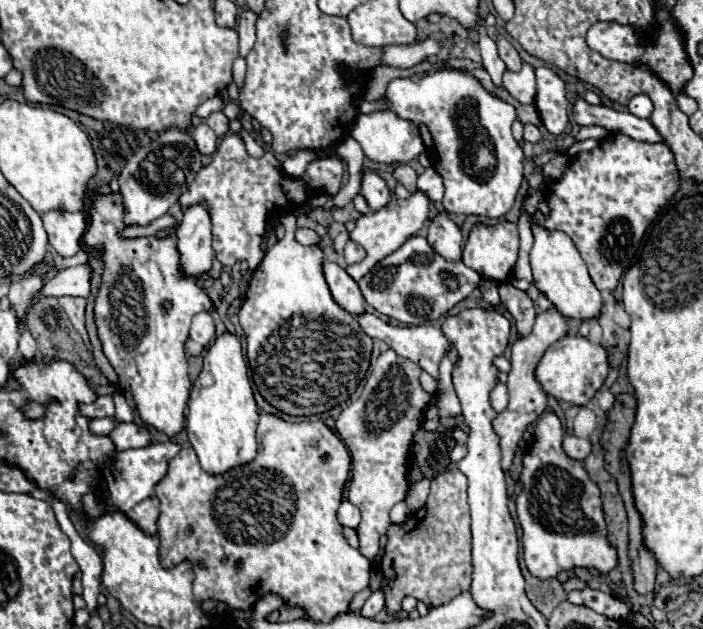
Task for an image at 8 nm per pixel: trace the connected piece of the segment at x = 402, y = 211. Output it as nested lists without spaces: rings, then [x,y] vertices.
[[[417,190],[417,192],[415,192],[411,198],[407,198],[407,200],[391,198],[391,200],[387,202],[387,206],[383,206],[381,210],[369,212],[369,214],[361,216],[361,218],[357,220],[357,224],[355,224],[355,230],[351,232],[351,240],[357,242],[357,244],[361,244],[363,248],[367,248],[367,258],[365,258],[363,262],[359,262],[359,264],[347,266],[345,272],[347,272],[353,280],[363,278],[381,258],[385,258],[385,256],[389,256],[391,252],[395,252],[407,238],[415,236],[415,234],[421,230],[423,222],[425,222],[427,216],[429,216],[429,208],[431,208],[429,196],[427,196],[425,192],[421,192],[421,190]]]

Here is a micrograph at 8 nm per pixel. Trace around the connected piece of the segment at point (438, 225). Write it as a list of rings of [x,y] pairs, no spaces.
[[[439,214],[431,220],[427,240],[433,246],[433,250],[441,254],[445,260],[461,262],[463,236],[459,232],[459,226],[453,220],[449,220],[445,214]]]

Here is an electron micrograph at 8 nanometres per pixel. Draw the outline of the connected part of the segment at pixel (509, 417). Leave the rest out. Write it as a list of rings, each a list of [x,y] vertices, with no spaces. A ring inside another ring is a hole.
[[[547,310],[547,312],[539,312],[537,322],[531,330],[531,334],[527,338],[521,338],[513,344],[513,358],[511,358],[511,370],[509,370],[509,378],[507,378],[507,390],[509,390],[509,406],[499,412],[493,418],[493,430],[499,436],[499,448],[501,448],[501,468],[503,472],[509,470],[515,450],[517,450],[517,442],[521,440],[525,428],[529,424],[533,424],[547,406],[547,394],[541,390],[541,386],[535,380],[535,366],[541,360],[541,356],[545,354],[545,350],[557,342],[559,338],[563,338],[567,334],[567,320],[555,310]]]

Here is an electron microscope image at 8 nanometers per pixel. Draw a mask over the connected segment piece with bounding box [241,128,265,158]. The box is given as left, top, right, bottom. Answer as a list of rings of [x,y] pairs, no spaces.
[[[244,128],[243,132],[241,132],[241,138],[244,141],[247,152],[252,157],[260,158],[265,153],[261,145]]]

